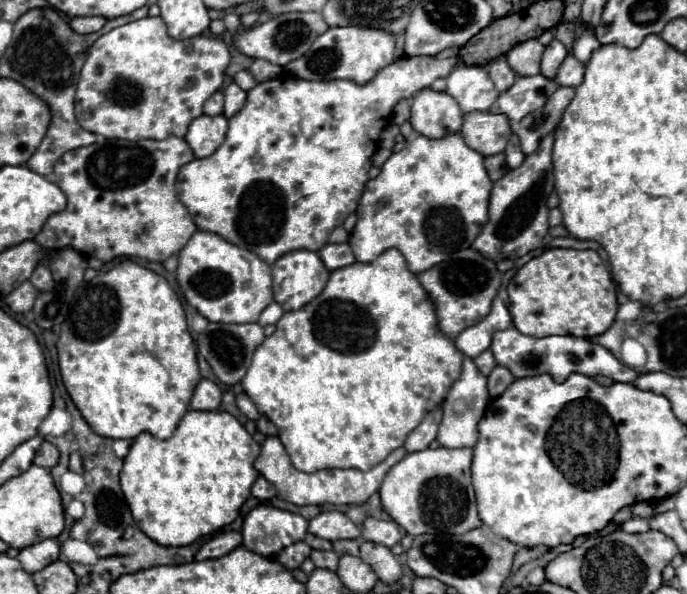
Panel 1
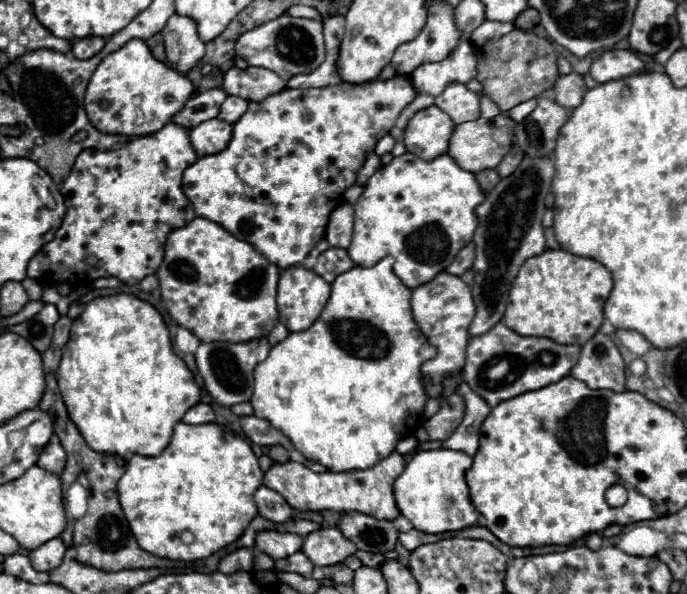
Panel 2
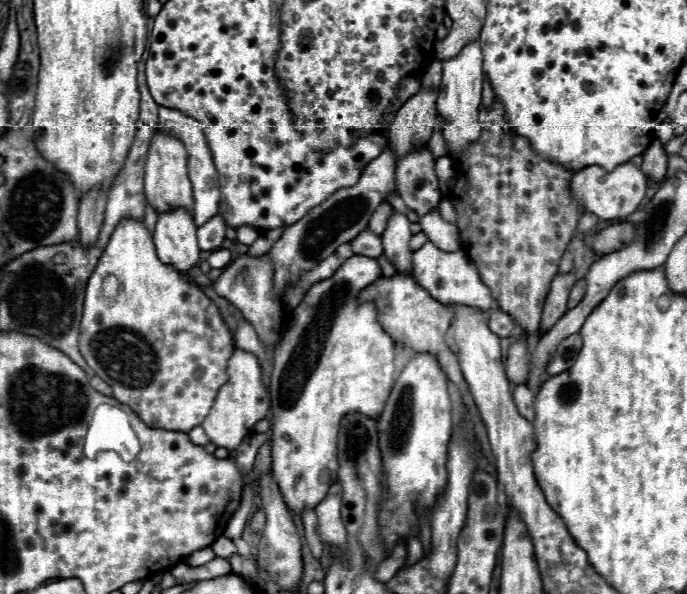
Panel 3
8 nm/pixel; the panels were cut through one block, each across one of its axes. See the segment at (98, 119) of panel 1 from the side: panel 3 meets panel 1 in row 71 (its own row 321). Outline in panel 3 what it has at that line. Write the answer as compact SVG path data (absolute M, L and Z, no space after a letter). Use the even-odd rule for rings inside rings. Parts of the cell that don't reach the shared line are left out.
M124 220L114 230L88 280L80 324L80 352L96 376L114 388L114 398L130 406L150 428L190 432L204 422L218 388L228 382L226 364L234 354L234 338L218 306L198 286L186 282L182 272L158 260L146 226L142 222Z

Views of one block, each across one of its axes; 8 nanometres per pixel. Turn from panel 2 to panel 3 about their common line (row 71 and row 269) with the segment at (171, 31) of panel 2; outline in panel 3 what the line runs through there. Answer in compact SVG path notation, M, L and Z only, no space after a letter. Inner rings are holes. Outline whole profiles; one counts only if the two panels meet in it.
M186 208L160 214L154 228L154 246L160 262L188 272L200 260L196 226Z

